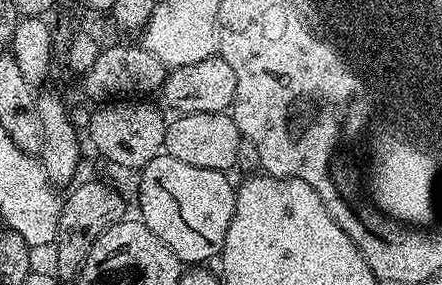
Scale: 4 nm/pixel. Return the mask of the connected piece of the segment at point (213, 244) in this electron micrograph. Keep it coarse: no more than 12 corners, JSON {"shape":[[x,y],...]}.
{"shape":[[161,154],[139,219],[184,266],[224,251],[236,188]]}

